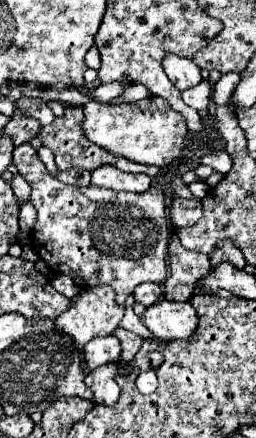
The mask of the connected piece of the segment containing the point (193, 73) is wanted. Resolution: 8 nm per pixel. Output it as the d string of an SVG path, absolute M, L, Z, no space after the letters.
M170 54L164 58L164 70L166 70L168 78L174 82L174 86L178 86L178 90L188 90L202 82L200 68L188 58Z

